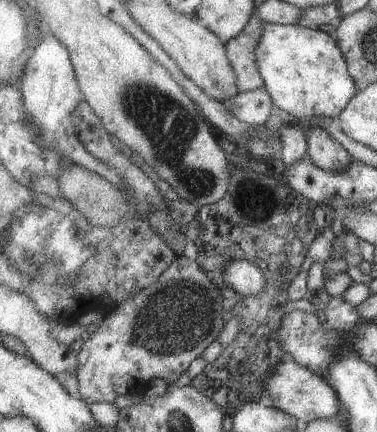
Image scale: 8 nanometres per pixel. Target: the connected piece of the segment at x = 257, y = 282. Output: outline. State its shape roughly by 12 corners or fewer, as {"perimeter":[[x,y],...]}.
{"perimeter":[[232,260],[224,282],[244,298],[269,287],[253,262]]}

